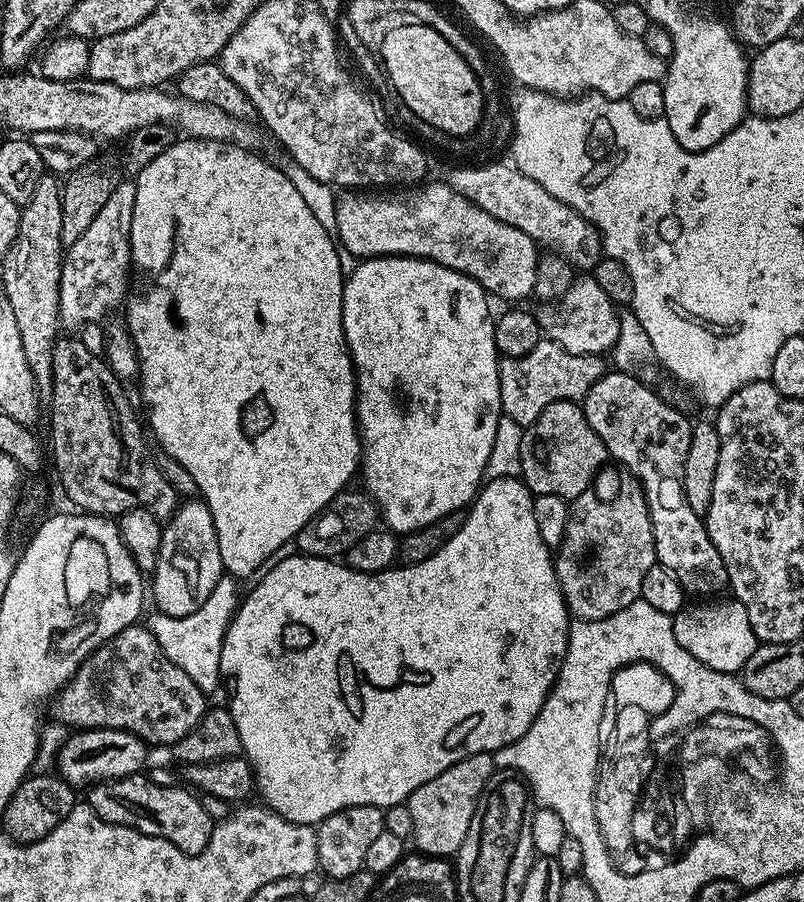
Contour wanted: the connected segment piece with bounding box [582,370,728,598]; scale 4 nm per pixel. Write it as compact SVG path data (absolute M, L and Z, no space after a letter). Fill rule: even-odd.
M615 370L605 371L594 386L585 394L582 407L586 414L586 422L590 422L590 430L602 438L602 446L606 446L609 457L624 467L631 475L640 481L640 487L648 499L648 519L652 522L654 534L654 550L656 551L656 563L661 564L683 586L685 593L696 598L712 598L723 593L728 588L728 575L726 566L722 562L722 554L710 542L710 534L706 530L701 516L694 514L686 502L683 494L677 495L676 500L660 500L660 495L668 496L672 492L673 482L679 481L684 472L686 462L686 450L690 448L693 421L687 420L672 404L667 404L652 388L647 388L643 379L631 376L625 372Z

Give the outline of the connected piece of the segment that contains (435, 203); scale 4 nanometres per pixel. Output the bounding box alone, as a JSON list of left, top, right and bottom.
[335,183,540,302]

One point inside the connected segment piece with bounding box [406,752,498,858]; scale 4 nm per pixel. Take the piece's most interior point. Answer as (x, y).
(440, 810)

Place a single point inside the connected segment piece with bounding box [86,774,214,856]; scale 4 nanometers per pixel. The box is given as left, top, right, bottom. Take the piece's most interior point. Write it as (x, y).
(162, 811)

